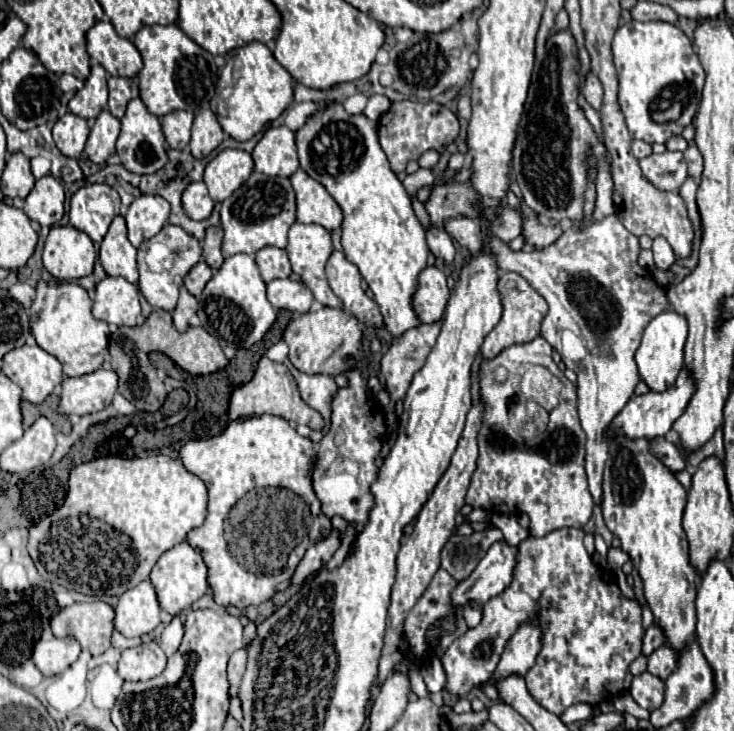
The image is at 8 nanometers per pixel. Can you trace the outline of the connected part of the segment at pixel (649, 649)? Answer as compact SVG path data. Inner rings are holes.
M652 624L648 630L646 630L646 634L644 634L644 640L642 640L642 654L644 656L650 656L656 648L660 648L662 646L662 630L656 626L656 624Z

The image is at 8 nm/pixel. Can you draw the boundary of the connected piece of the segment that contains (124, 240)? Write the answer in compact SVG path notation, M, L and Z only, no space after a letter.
M122 214L114 218L100 244L100 264L104 266L108 276L122 276L132 284L138 282L136 248L128 240L126 222Z

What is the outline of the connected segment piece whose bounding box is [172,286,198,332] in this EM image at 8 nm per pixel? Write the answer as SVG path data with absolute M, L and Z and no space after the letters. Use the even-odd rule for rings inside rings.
M182 286L178 304L176 304L174 312L172 312L174 328L180 330L180 332L184 332L184 330L188 328L188 318L190 318L192 314L196 314L196 310L198 310L198 302L196 302L196 298Z

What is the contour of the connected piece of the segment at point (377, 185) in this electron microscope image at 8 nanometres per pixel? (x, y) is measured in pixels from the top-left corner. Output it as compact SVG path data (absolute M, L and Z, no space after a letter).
M322 100L318 110L306 120L306 124L296 130L296 148L300 158L300 168L314 180L318 180L328 194L342 208L342 248L346 258L360 270L362 278L374 292L374 300L380 304L386 330L396 338L410 328L420 324L412 308L412 294L416 290L416 278L422 268L426 268L428 246L426 232L418 222L410 196L398 176L390 170L388 158L378 142L378 122L366 118L364 114L348 114L340 102Z

